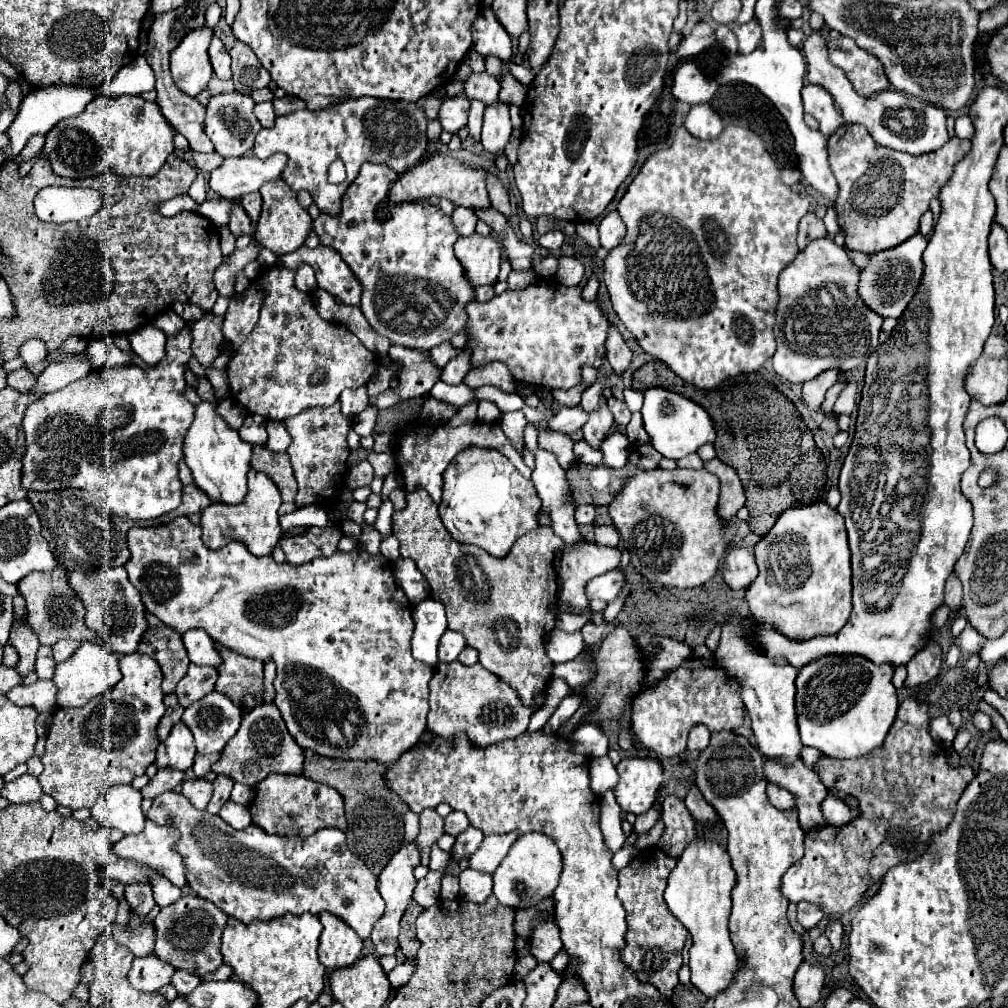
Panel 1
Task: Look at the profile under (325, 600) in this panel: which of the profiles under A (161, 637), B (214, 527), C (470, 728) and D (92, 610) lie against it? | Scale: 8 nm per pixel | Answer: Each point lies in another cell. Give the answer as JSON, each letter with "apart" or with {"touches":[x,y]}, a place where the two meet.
{"A":{"touches":[163,622]},"B":{"touches":[227,542]},"C":{"touches":[428,699]},"D":{"touches":[134,587]}}

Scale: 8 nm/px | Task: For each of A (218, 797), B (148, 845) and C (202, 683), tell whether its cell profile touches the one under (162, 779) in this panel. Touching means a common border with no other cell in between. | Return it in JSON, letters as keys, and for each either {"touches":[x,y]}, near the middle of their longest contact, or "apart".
{"A":"apart","B":"apart","C":"apart"}

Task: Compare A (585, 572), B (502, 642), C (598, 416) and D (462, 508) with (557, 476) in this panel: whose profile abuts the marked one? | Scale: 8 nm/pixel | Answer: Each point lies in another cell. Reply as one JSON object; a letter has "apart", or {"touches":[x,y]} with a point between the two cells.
{"A":{"touches":[574,542]},"B":{"touches":[556,534]},"C":"apart","D":{"touches":[536,492]}}

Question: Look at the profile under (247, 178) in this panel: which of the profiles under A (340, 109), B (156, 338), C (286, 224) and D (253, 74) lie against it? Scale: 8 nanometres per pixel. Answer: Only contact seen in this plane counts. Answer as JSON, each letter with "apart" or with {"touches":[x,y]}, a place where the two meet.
{"A":{"touches":[276,153]},"B":"apart","C":{"touches":[270,181]},"D":"apart"}

